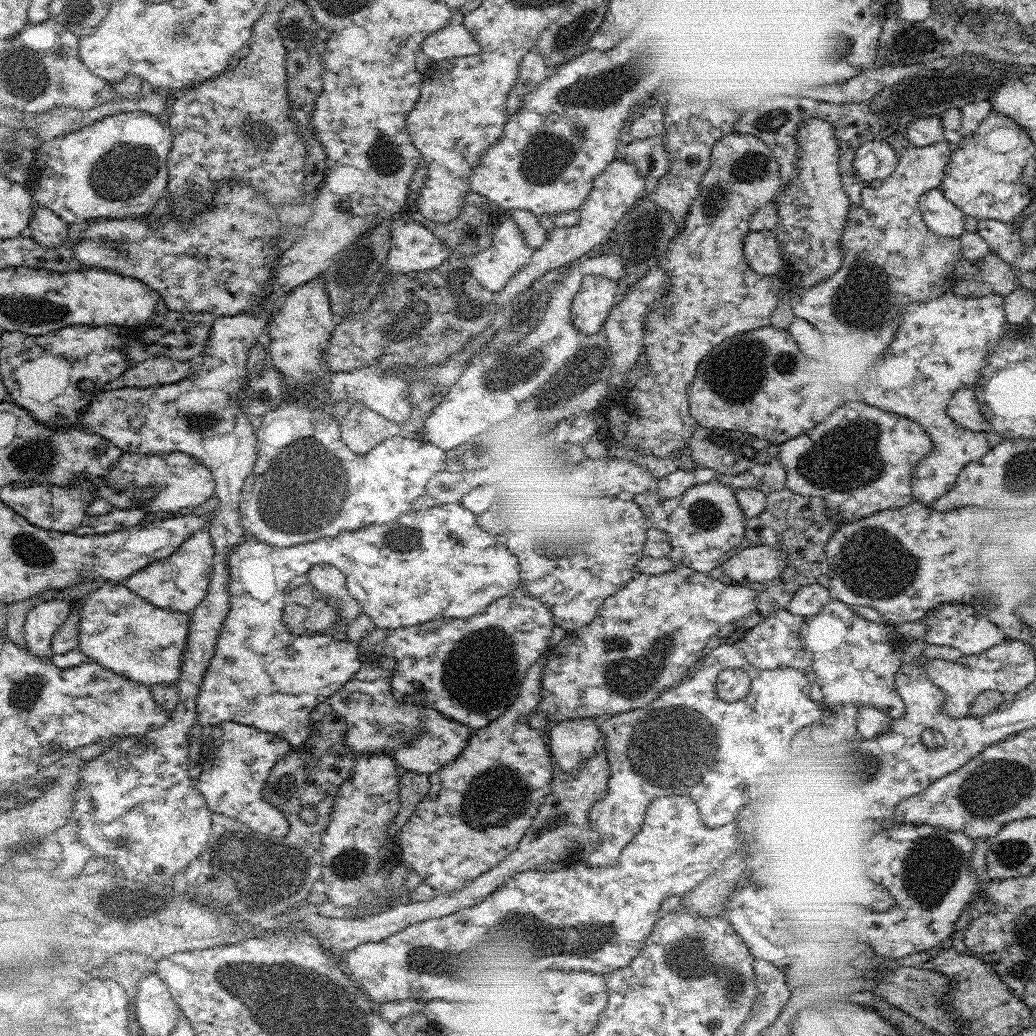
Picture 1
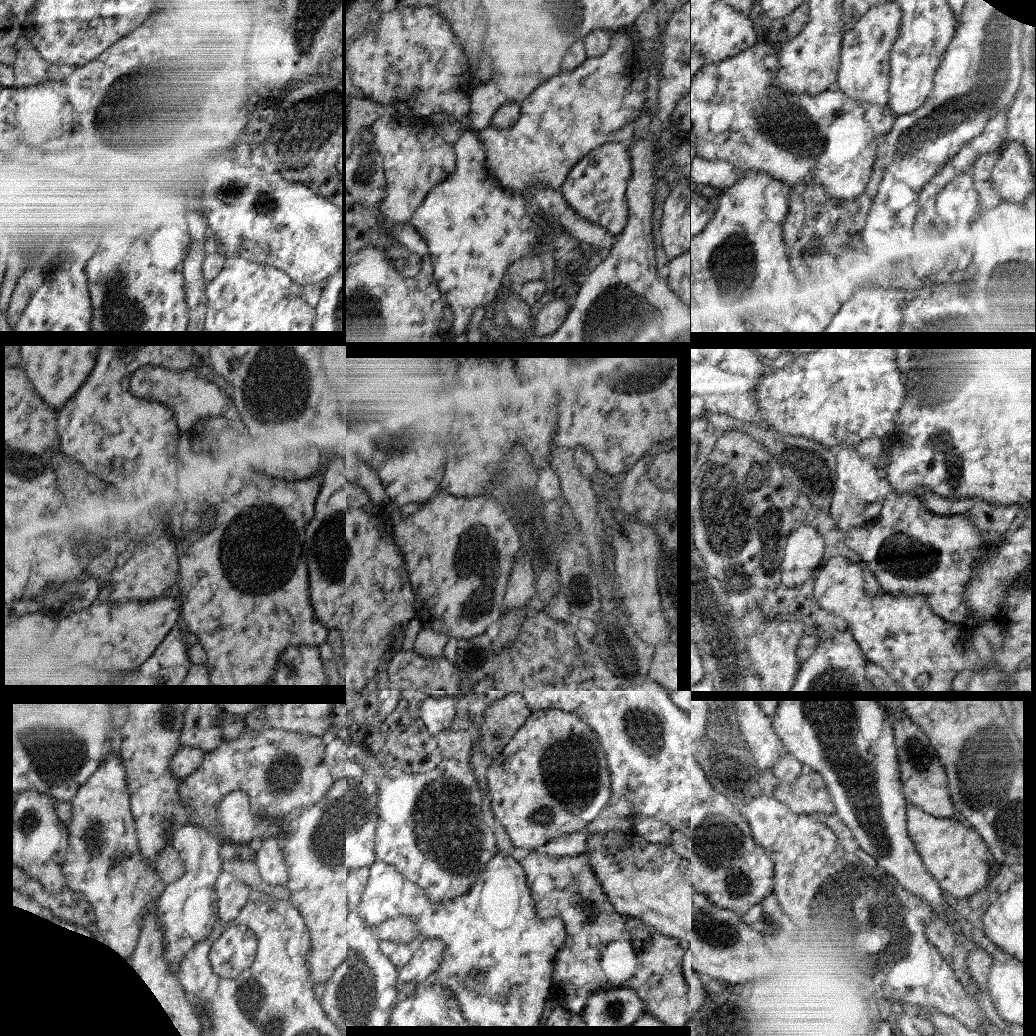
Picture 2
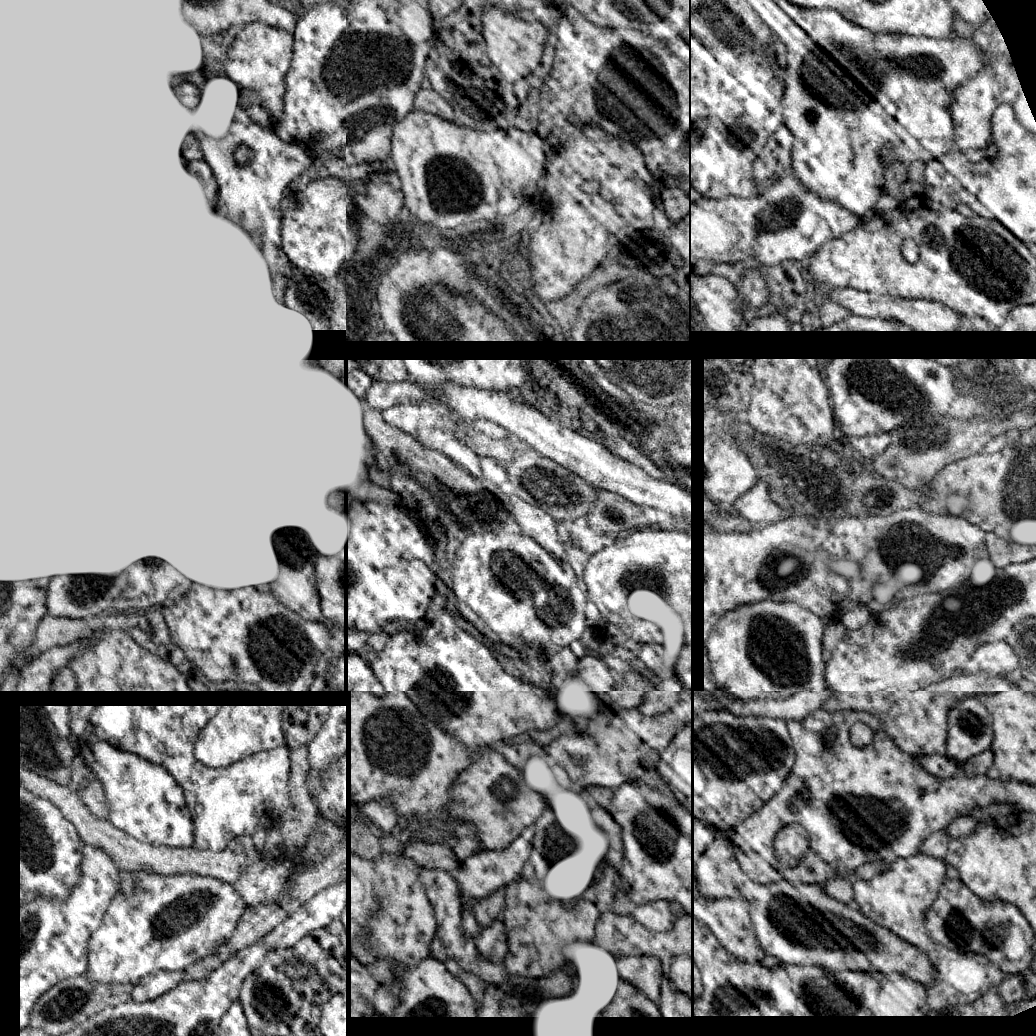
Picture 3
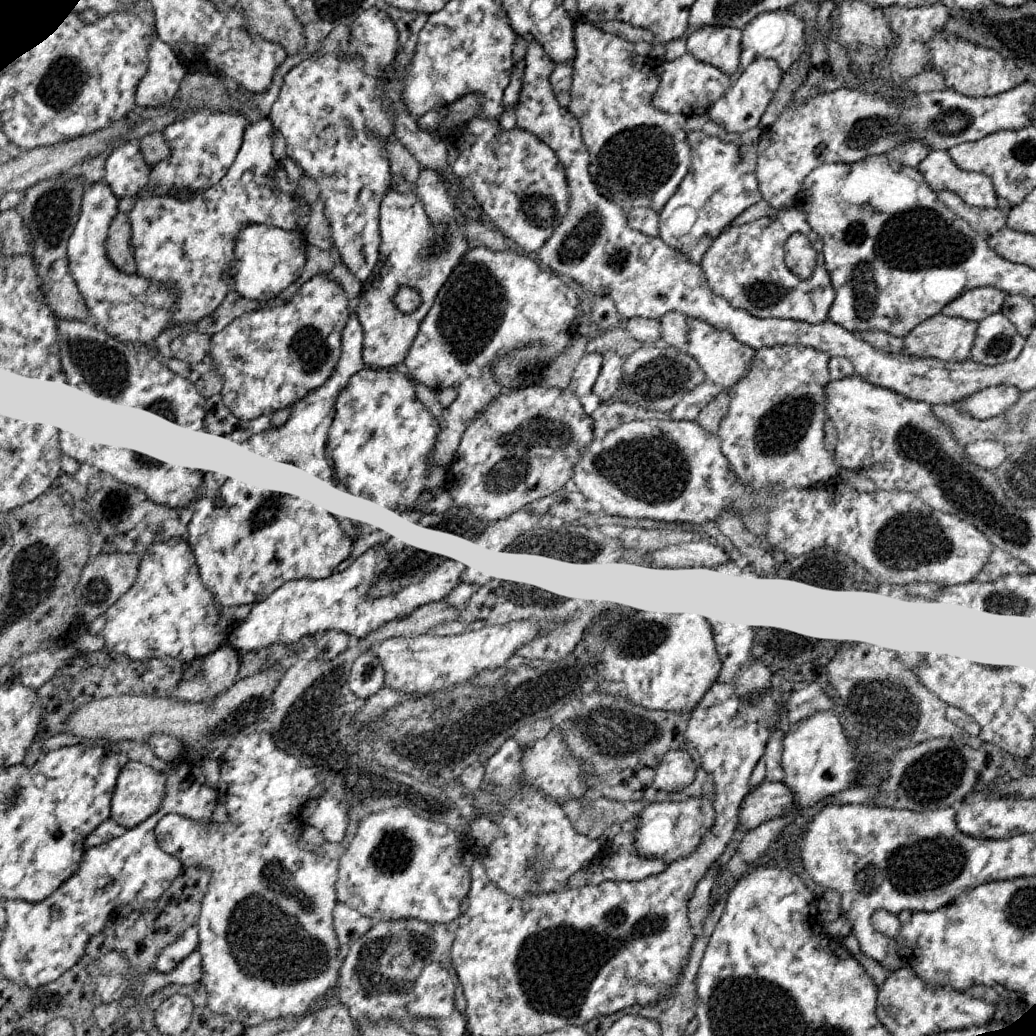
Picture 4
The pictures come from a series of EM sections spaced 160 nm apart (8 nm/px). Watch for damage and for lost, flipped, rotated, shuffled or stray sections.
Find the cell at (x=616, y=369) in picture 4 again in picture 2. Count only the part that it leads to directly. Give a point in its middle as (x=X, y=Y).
(x=423, y=689)

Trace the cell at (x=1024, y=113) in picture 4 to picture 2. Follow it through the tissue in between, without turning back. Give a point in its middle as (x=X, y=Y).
(x=353, y=977)

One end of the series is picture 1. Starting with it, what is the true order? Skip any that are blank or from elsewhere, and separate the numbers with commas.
1, 2, 3, 4

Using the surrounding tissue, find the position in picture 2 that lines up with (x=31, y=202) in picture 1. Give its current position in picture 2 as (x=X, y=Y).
(x=1002, y=205)

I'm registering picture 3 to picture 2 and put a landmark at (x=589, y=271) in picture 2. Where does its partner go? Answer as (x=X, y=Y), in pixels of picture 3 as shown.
(x=364, y=303)

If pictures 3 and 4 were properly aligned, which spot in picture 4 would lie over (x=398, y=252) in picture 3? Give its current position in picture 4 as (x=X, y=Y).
(x=352, y=770)

